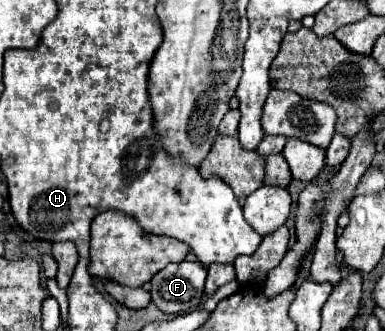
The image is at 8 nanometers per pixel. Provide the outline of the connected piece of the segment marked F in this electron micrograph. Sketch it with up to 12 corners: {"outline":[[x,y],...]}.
{"outline":[[169,263],[151,279],[163,313],[201,305],[207,269]]}

